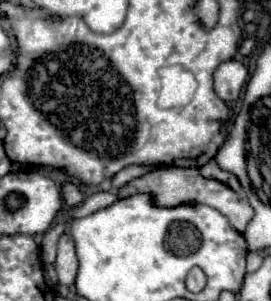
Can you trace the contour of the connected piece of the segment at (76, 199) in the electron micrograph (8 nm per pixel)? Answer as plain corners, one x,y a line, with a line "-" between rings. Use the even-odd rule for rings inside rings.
66,182
64,186
62,186
62,196
64,196
64,202
68,204
68,206
78,206
82,200
84,200
84,194
82,194
82,190
80,190
80,186
78,184
74,184
74,182

